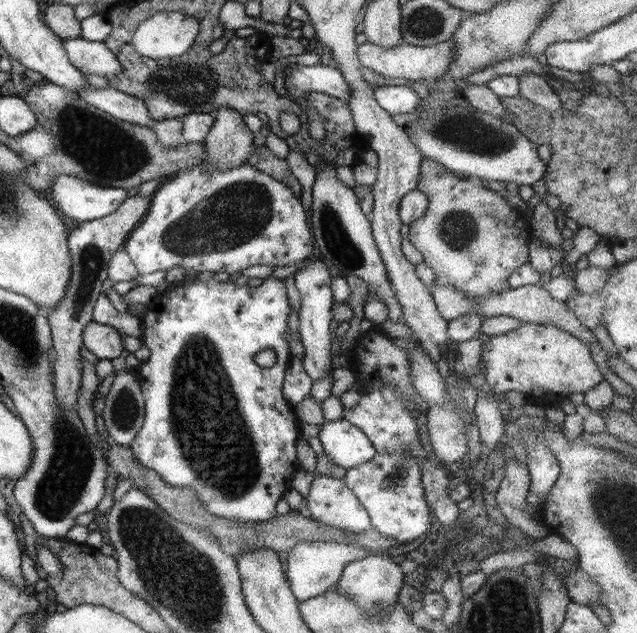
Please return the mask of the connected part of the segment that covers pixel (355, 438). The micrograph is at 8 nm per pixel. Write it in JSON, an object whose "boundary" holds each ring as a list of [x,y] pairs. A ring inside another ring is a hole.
{"boundary":[[[344,418],[323,423],[318,437],[324,453],[341,468],[365,464],[378,453],[365,433]]]}

